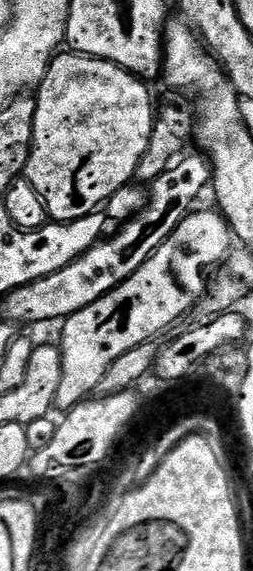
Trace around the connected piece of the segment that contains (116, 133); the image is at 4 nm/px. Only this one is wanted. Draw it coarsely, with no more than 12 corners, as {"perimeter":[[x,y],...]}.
{"perimeter":[[62,50],[24,173],[51,221],[135,179],[147,81]]}

